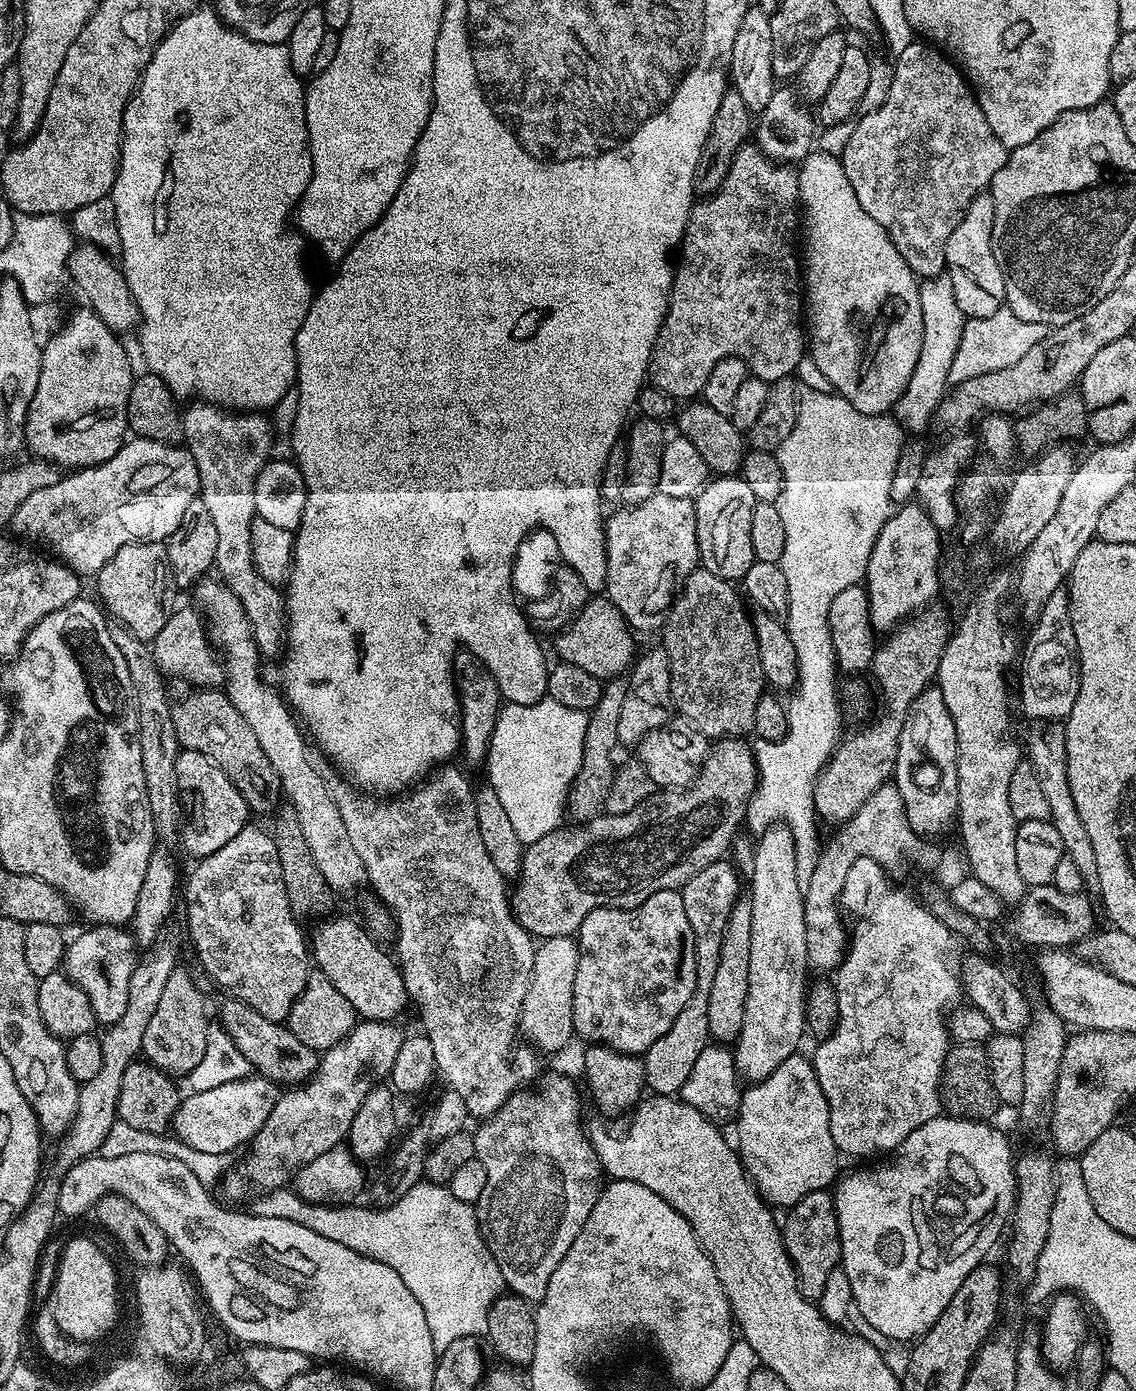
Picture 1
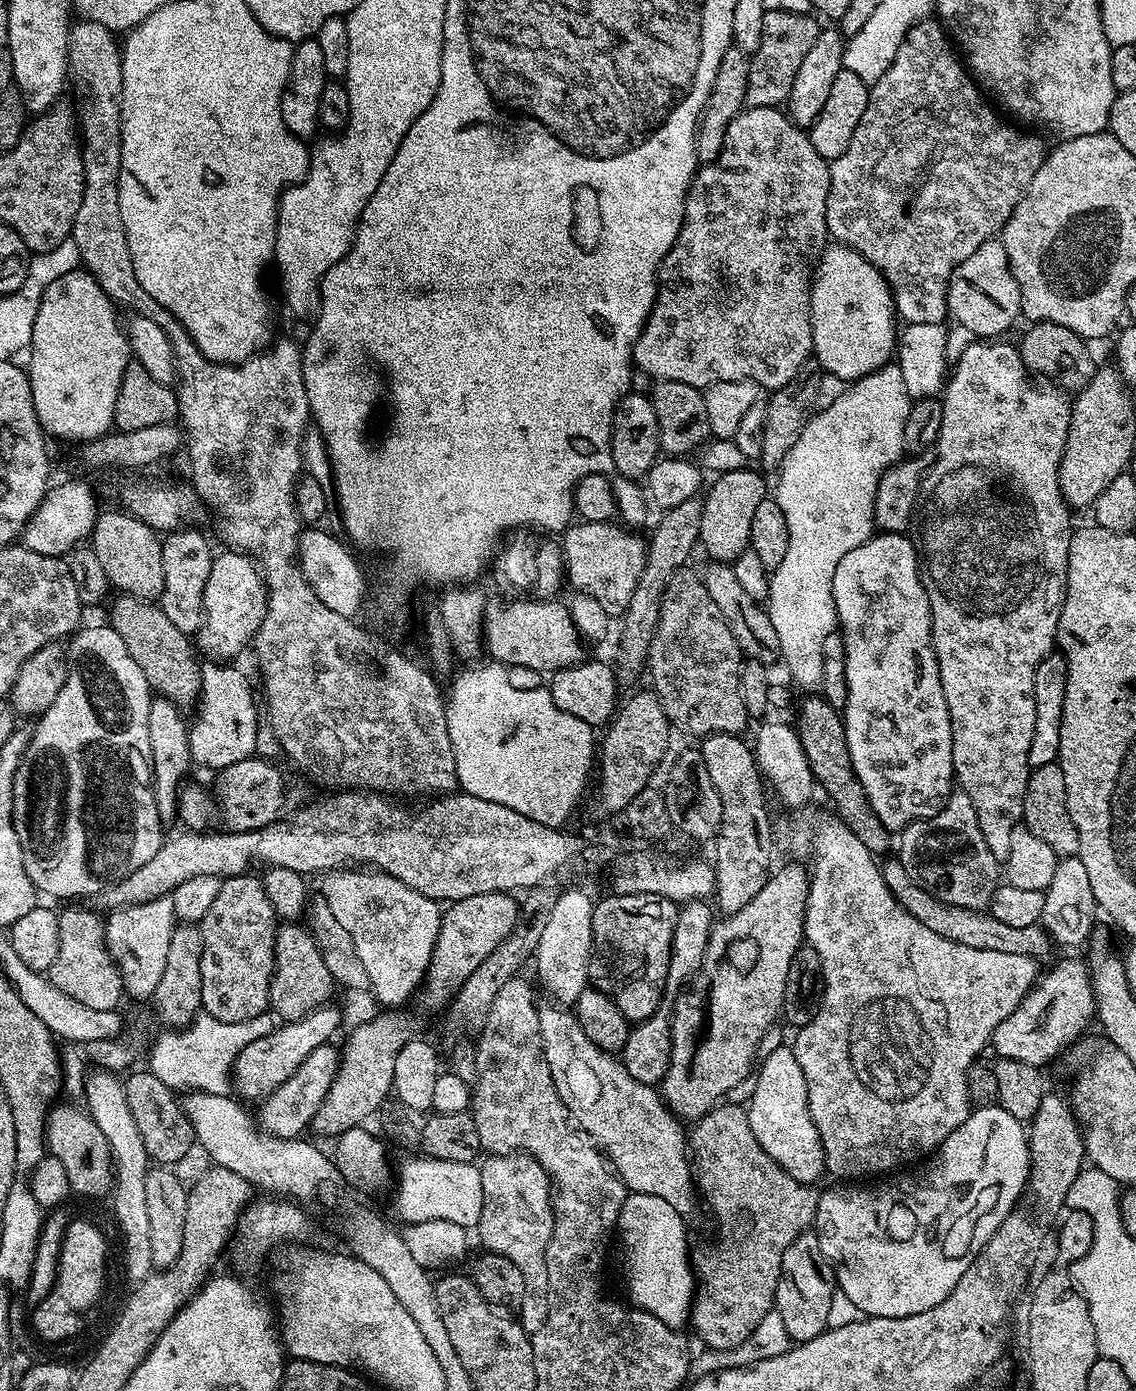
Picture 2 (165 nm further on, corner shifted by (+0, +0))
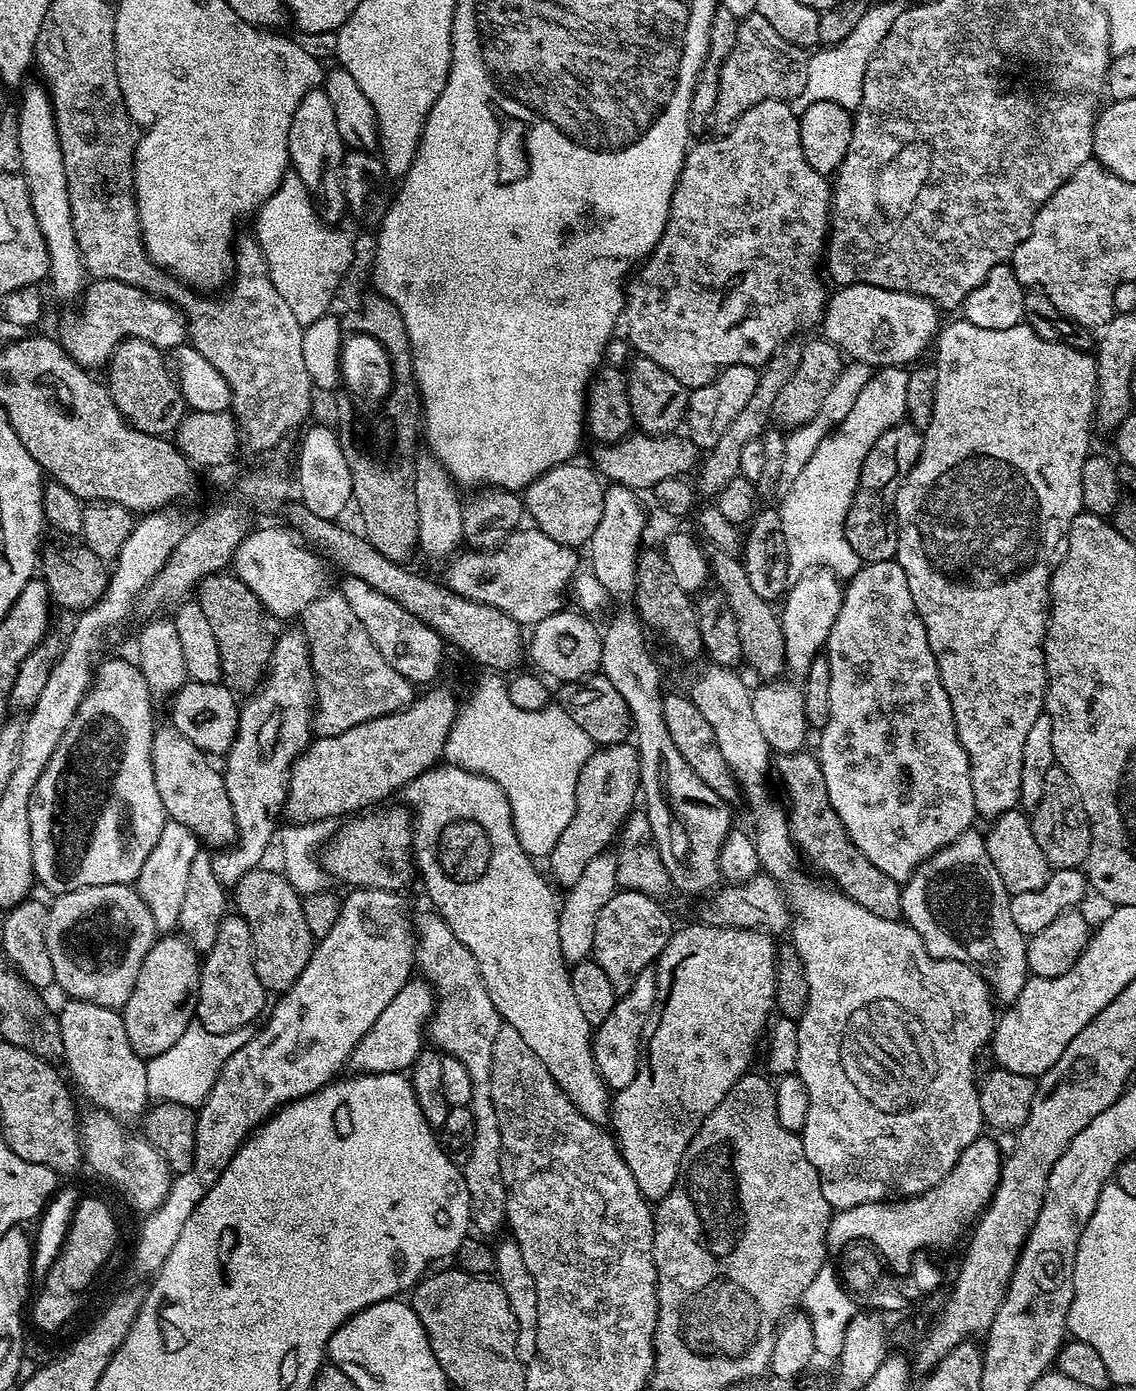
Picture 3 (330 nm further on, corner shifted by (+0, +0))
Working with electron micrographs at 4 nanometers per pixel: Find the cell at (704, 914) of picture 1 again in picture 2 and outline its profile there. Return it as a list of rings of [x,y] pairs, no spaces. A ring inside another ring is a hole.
[[[690,900],[679,905],[672,939],[672,957],[668,963],[668,973],[664,983],[664,997],[660,999],[658,1010],[650,1018],[633,1023],[628,1030],[626,1046],[622,1059],[630,1078],[643,1084],[659,1085],[663,1081],[672,1049],[672,1009],[676,1000],[684,991],[689,980],[700,969],[702,958],[706,954],[706,942],[714,923],[714,908],[708,900]]]

